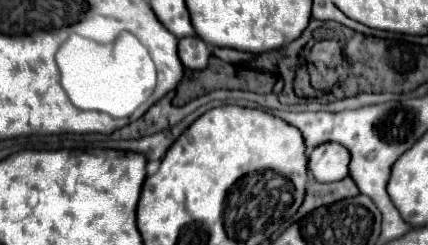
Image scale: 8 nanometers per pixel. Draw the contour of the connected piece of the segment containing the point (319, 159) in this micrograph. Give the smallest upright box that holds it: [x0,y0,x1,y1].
[308,142,350,182]

